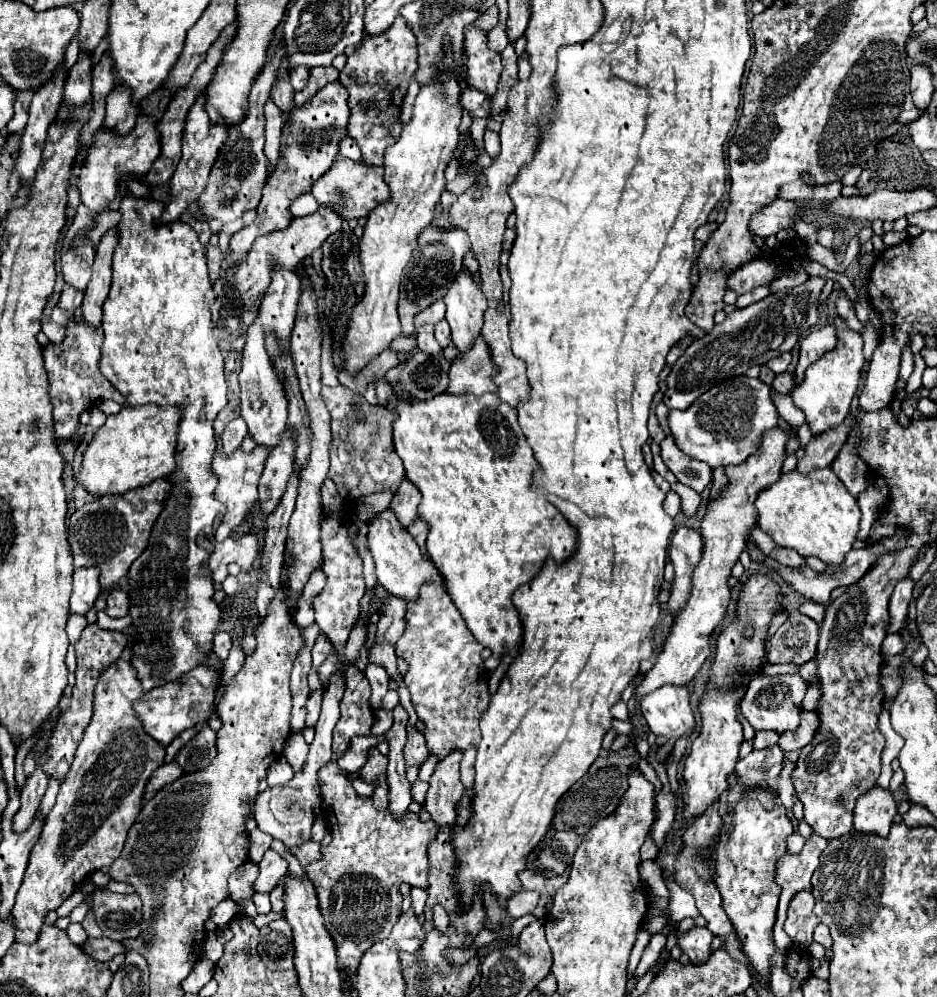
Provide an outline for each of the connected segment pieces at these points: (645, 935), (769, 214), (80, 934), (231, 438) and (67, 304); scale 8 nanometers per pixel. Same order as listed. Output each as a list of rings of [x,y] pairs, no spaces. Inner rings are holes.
[[[641,928],[637,934],[637,938],[633,949],[630,954],[629,963],[627,967],[627,978],[630,978],[636,971],[640,959],[643,955],[643,951],[647,947],[650,941],[650,934],[643,928]]]
[[[775,199],[773,203],[769,203],[769,207],[763,207],[761,211],[757,211],[757,215],[753,215],[749,231],[751,231],[751,235],[769,237],[781,229],[791,229],[793,219],[797,219],[797,217],[801,217],[801,215],[797,211],[795,201]]]
[[[71,923],[71,925],[67,927],[67,935],[69,935],[69,939],[71,939],[73,943],[85,943],[85,941],[87,941],[87,933],[85,933],[85,929],[81,927],[81,923]]]
[[[243,419],[231,421],[231,423],[225,427],[223,435],[221,435],[221,449],[223,449],[223,453],[225,453],[225,455],[231,455],[235,449],[239,449],[241,443],[243,443],[243,439],[245,439],[245,435],[247,435],[245,421],[243,421]]]
[[[65,285],[63,293],[61,293],[61,299],[59,299],[59,307],[61,307],[63,311],[75,313],[75,311],[81,307],[81,301],[83,301],[83,291],[77,291],[77,289]]]

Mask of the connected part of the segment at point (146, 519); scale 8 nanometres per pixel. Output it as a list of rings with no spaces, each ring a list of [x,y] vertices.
[[[155,479],[151,485],[137,487],[121,495],[105,495],[77,509],[67,527],[75,567],[99,567],[101,587],[113,587],[123,575],[127,575],[131,563],[145,551],[149,543],[149,531],[161,513],[161,503],[165,503],[165,491],[169,491],[169,481]]]

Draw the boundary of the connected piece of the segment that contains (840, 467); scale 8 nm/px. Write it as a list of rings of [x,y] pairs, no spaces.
[[[853,429],[847,443],[843,445],[843,449],[839,451],[837,459],[833,461],[831,469],[835,471],[835,475],[843,481],[843,485],[847,487],[847,491],[857,497],[861,491],[865,491],[867,487],[867,475],[869,475],[869,469],[867,465],[853,453],[855,449],[855,443],[859,441],[859,431]]]

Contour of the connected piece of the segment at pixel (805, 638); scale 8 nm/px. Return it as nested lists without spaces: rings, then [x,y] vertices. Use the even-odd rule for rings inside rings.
[[[795,611],[769,639],[767,659],[769,663],[803,665],[815,657],[817,639],[819,639],[819,625],[811,617]]]

